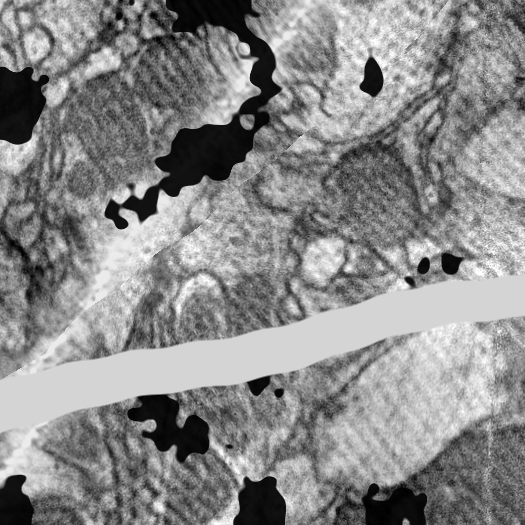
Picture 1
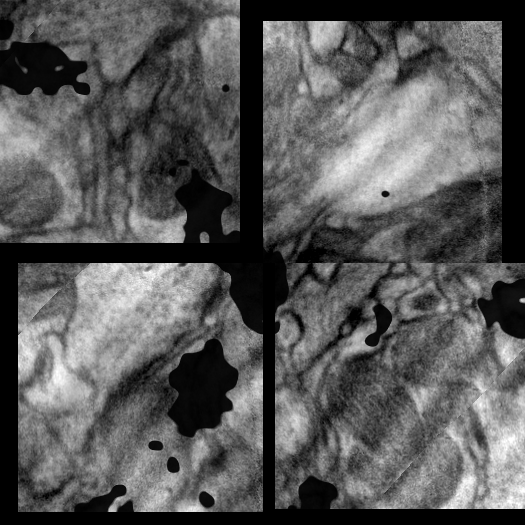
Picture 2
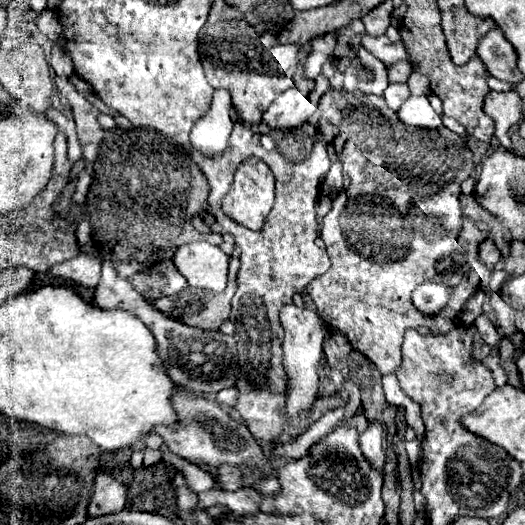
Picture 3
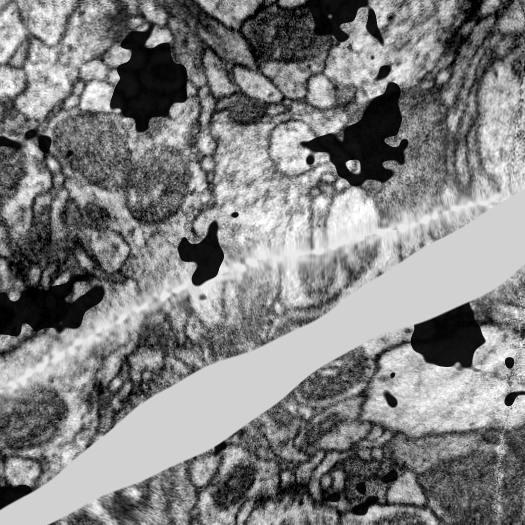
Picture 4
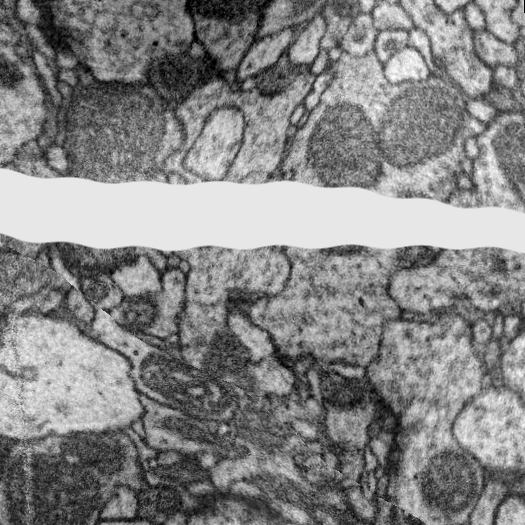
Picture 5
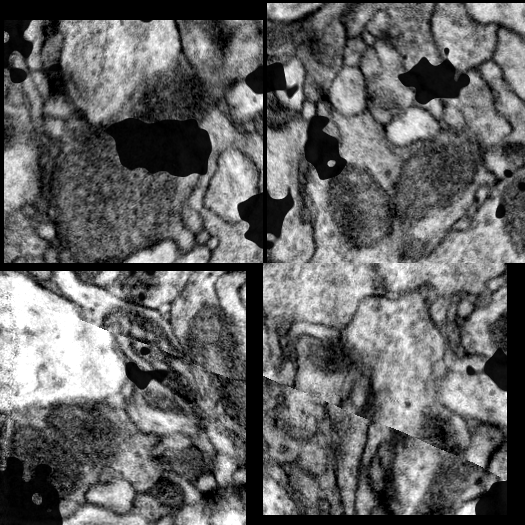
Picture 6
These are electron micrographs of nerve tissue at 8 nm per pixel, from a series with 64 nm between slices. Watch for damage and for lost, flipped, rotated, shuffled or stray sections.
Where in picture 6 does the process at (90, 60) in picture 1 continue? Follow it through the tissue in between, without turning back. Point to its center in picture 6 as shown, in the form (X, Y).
(418, 124)

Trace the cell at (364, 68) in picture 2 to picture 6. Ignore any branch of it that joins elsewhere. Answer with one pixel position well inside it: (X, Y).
(161, 278)

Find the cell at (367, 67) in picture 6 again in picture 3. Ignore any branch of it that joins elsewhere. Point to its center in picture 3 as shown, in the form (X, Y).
(398, 74)

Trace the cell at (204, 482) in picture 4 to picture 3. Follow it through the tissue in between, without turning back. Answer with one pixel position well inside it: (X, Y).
(372, 445)

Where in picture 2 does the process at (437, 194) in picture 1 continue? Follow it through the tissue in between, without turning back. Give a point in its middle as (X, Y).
(198, 449)

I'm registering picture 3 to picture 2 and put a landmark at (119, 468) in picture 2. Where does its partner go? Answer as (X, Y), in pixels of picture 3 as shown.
(174, 212)

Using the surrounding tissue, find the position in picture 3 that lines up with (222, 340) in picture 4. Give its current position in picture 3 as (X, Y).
(292, 372)

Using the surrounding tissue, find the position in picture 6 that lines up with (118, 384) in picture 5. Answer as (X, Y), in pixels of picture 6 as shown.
(109, 353)

